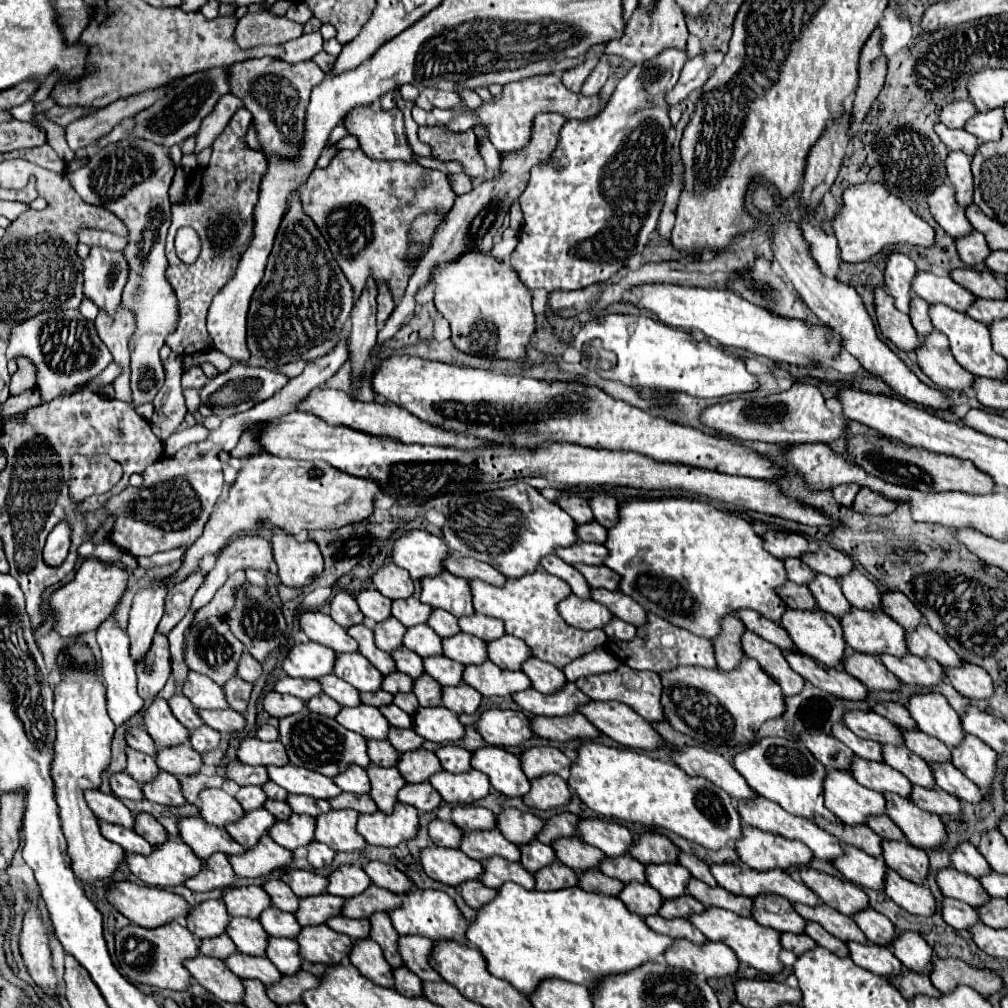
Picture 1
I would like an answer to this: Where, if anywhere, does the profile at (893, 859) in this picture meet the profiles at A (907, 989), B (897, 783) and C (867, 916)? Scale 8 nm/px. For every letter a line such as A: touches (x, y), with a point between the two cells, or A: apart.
A: apart
B: apart
C: apart

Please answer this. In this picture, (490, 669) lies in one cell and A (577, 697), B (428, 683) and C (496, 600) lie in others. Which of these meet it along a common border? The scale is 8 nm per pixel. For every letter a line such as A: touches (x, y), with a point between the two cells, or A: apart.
A: touches (520, 690)
B: apart
C: apart

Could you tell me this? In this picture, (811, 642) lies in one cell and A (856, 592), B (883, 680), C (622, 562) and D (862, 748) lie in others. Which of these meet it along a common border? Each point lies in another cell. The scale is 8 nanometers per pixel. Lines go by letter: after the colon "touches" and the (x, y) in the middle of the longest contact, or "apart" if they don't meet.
A: apart
B: touches (844, 658)
C: touches (782, 614)
D: apart

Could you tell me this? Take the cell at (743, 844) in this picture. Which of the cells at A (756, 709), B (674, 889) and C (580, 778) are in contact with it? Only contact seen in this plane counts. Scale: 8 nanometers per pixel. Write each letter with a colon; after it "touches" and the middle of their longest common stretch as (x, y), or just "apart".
A: apart
B: apart
C: touches (740, 833)

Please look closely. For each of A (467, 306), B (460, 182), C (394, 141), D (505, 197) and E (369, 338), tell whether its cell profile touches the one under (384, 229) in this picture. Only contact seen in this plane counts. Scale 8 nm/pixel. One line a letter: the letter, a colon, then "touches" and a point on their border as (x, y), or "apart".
A: apart
B: touches (450, 188)
C: touches (381, 159)
D: touches (407, 285)
E: touches (366, 282)

